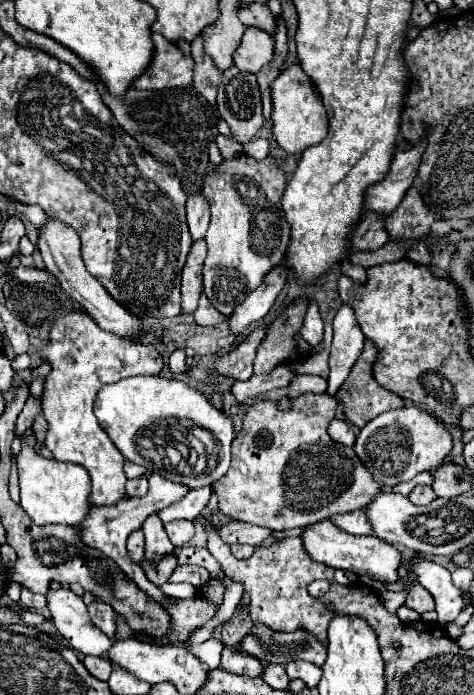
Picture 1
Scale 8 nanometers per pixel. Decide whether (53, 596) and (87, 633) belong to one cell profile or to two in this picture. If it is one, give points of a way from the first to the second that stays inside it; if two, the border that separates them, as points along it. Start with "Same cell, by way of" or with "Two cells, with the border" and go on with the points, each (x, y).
Same cell, by way of (76, 625), (83, 636)

